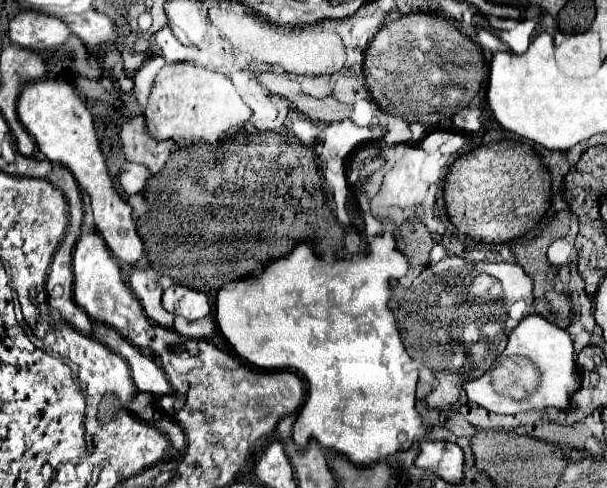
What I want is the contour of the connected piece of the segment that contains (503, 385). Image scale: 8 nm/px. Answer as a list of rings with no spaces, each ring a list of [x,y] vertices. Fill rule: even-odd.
[[[528,315],[510,333],[508,347],[482,381],[466,383],[468,399],[492,413],[504,415],[546,407],[566,411],[570,407],[572,393],[580,387],[572,351],[572,339],[564,329],[542,319],[540,315]]]

